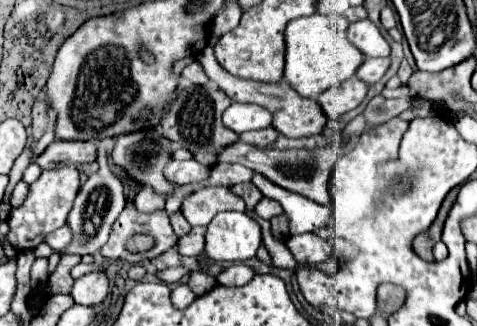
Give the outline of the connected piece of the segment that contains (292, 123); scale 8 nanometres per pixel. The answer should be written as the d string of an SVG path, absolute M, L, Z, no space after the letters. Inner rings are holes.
M210 45L204 47L198 53L198 61L202 63L202 67L204 67L206 75L210 77L210 81L214 81L222 91L226 91L234 101L256 103L256 105L266 107L272 113L272 117L274 117L272 127L278 129L282 135L286 135L286 137L310 137L310 135L322 133L322 129L326 127L328 117L324 117L324 111L320 109L320 105L314 99L300 97L286 81L280 81L280 83L258 83L258 81L244 81L244 79L232 77L230 73L226 73L218 65L218 61L216 61L214 51L212 51Z

